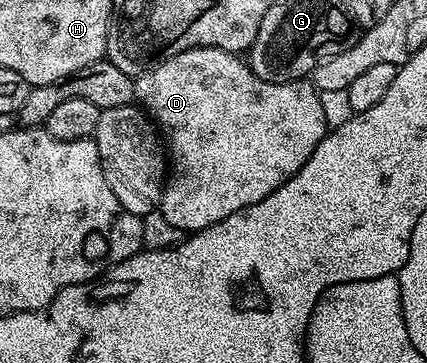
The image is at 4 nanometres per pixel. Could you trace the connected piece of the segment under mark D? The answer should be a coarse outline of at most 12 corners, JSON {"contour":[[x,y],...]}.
{"contour":[[190,48],[134,77],[185,234],[261,202],[329,131],[306,79]]}

